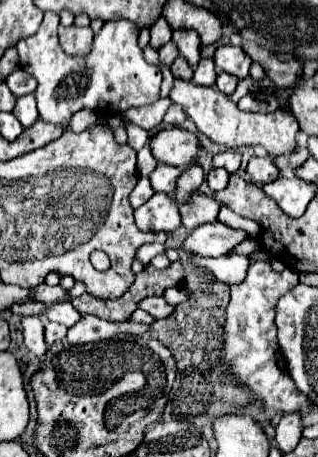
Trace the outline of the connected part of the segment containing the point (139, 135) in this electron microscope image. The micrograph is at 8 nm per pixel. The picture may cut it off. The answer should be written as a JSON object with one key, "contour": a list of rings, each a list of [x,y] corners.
{"contour":[[[127,122],[125,128],[127,128],[127,136],[129,136],[127,144],[129,144],[133,150],[141,150],[141,148],[145,146],[147,138],[149,138],[149,136],[147,136],[147,130],[143,130],[143,128],[139,128],[139,126],[131,124],[131,122]]]}

